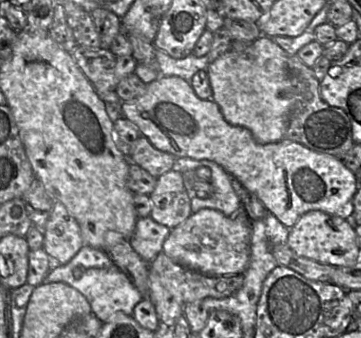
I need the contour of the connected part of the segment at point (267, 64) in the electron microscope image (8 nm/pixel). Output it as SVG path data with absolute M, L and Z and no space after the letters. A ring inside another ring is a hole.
M262 35L245 50L230 50L207 67L212 100L218 104L225 120L231 125L249 129L260 144L280 141L288 128L294 107L289 56L272 38Z

